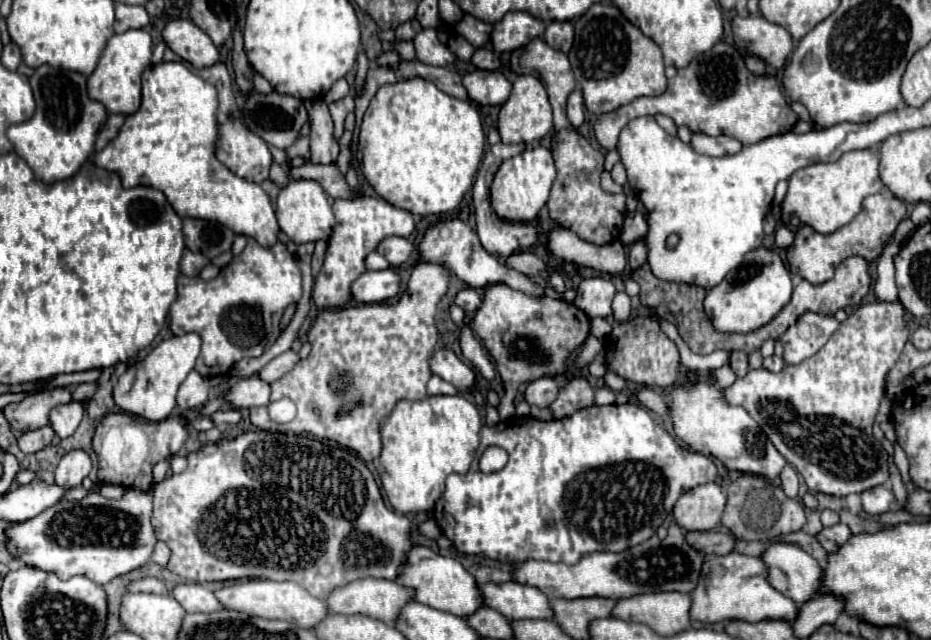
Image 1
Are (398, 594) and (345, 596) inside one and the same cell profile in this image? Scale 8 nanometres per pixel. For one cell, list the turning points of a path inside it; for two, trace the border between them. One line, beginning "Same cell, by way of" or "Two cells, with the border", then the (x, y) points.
Same cell, by way of (388, 589)

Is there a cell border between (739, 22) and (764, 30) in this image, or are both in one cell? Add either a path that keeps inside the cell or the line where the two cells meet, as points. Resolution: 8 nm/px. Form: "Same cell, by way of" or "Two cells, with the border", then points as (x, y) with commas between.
Same cell, by way of (758, 22)

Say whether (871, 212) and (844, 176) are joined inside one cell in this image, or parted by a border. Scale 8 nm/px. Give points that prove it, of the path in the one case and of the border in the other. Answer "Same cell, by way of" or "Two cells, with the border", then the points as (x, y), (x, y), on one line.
Two cells, with the border (803, 225), (809, 225), (816, 233), (824, 235), (835, 233), (860, 214), (864, 199), (868, 195), (875, 195), (885, 190)

